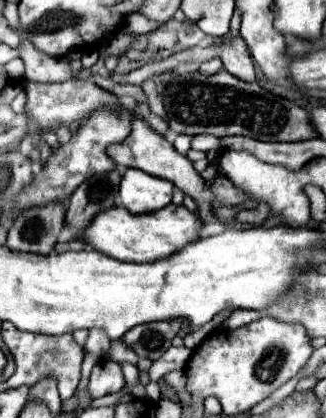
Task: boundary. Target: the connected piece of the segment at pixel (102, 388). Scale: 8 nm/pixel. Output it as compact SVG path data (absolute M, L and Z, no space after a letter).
M101 359L91 371L87 391L93 399L97 399L107 393L117 393L123 385L125 385L125 379L123 379L119 363L109 361L109 359Z

